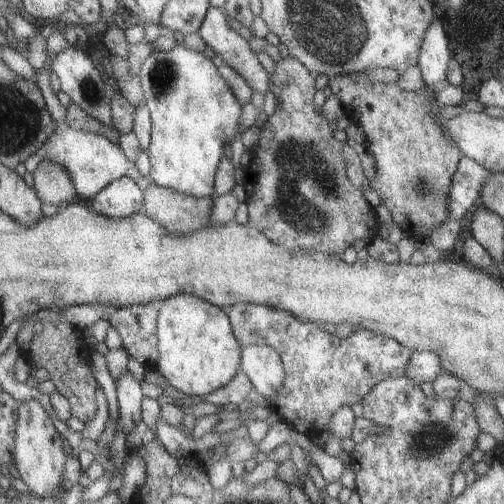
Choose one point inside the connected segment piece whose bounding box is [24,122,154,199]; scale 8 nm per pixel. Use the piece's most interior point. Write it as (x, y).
(92, 161)

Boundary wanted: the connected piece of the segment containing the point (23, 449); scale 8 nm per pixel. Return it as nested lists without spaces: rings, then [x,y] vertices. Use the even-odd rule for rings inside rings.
[[[25,400],[19,404],[19,418],[16,420],[15,440],[11,457],[13,468],[19,479],[27,486],[31,495],[39,498],[53,497],[63,490],[63,467],[65,456],[61,446],[60,429],[53,424],[37,400]]]

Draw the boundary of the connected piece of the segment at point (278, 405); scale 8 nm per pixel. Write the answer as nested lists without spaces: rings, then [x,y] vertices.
[[[233,303],[225,309],[233,336],[240,346],[265,345],[277,352],[283,366],[284,375],[281,388],[273,396],[265,397],[265,407],[275,412],[291,429],[299,433],[301,440],[315,441],[324,444],[321,436],[325,436],[329,418],[341,406],[353,406],[363,399],[363,396],[383,379],[403,376],[405,364],[412,354],[412,350],[401,346],[392,338],[378,335],[369,329],[355,328],[346,338],[339,339],[329,334],[325,329],[319,329],[316,322],[305,322],[289,312],[261,306],[260,304]]]

